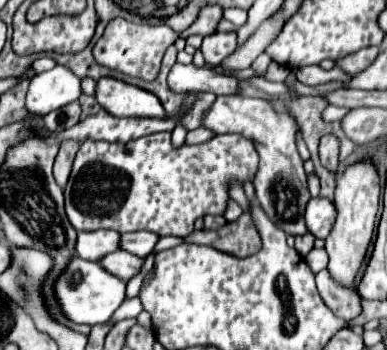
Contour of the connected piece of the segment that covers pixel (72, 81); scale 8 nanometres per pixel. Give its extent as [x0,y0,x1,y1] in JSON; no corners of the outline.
[26,65,80,117]

